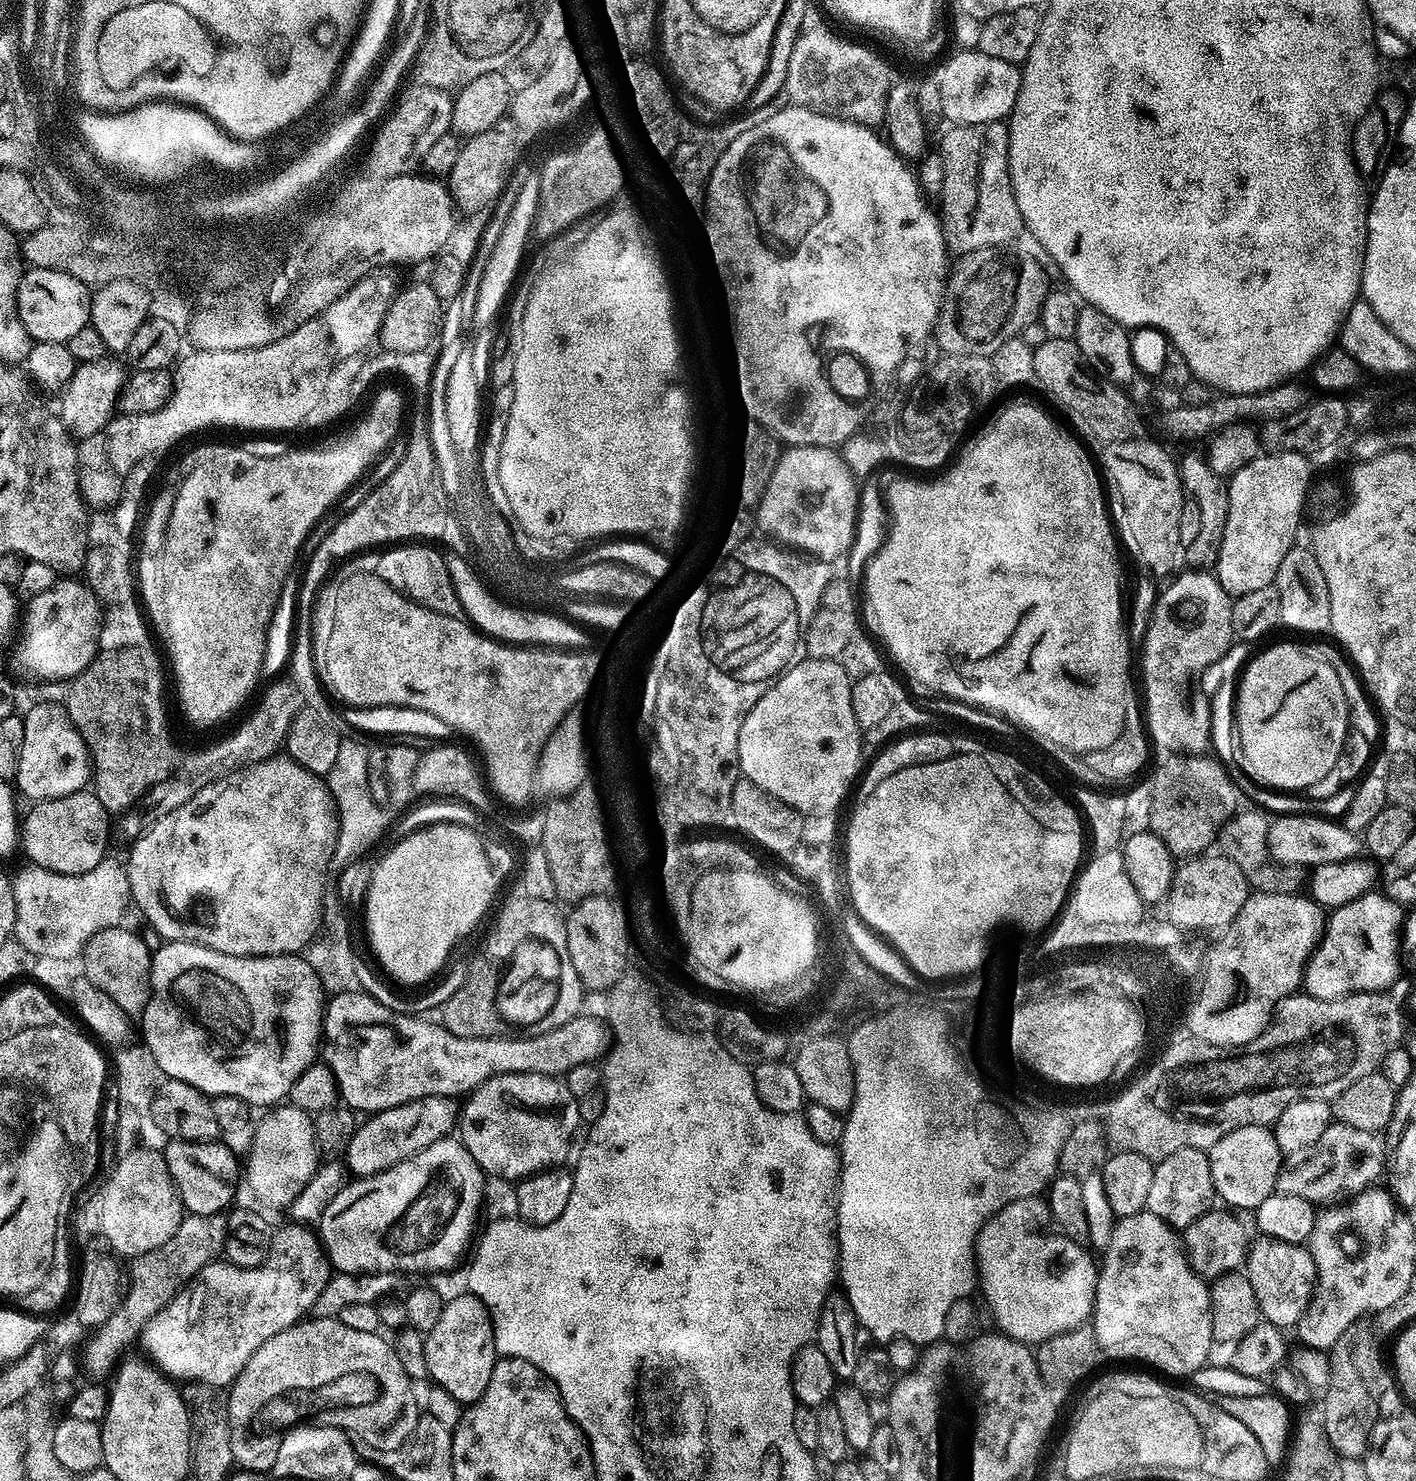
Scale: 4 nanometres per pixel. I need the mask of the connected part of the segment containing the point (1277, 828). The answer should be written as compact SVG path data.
M1315 814L1280 816L1271 821L1268 832L1268 855L1280 866L1315 866L1337 864L1359 857L1362 840L1357 833L1346 830L1343 823Z

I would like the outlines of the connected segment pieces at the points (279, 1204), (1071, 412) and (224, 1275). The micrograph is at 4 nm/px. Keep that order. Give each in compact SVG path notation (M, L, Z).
M276 1106L269 1112L269 1116L259 1117L252 1145L246 1149L246 1180L248 1176L248 1188L257 1205L288 1210L318 1167L314 1120L309 1113L291 1106Z
M1048 339L1033 349L1033 358L1035 383L1040 383L1045 394L1072 419L1077 428L1075 431L1085 441L1101 440L1101 445L1107 446L1131 440L1137 435L1136 408L1124 393L1127 391L1098 375L1086 358L1082 358L1082 350L1078 350L1075 339Z
M295 1222L289 1225L289 1228L281 1232L279 1229L273 1235L270 1250L258 1266L239 1268L227 1262L210 1263L192 1277L161 1312L150 1318L143 1330L142 1341L148 1351L147 1359L160 1372L176 1382L184 1380L227 1389L246 1362L250 1362L254 1350L266 1342L266 1338L274 1338L274 1334L299 1324L311 1313L330 1275L328 1255L324 1252L319 1235L311 1227Z

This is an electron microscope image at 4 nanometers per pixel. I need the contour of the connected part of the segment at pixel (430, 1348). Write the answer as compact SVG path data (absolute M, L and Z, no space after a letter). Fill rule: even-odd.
M463 1294L449 1299L442 1310L442 1318L434 1325L434 1330L426 1333L424 1338L424 1357L428 1367L428 1375L433 1384L442 1386L462 1406L473 1404L480 1399L486 1390L486 1382L490 1382L490 1374L494 1370L498 1353L492 1337L492 1320L488 1316L488 1308L476 1296Z

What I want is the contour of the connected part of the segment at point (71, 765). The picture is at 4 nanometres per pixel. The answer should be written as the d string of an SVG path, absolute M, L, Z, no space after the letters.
M36 704L24 716L24 742L20 744L20 788L32 799L57 800L75 792L85 791L93 779L92 757L84 739L78 734L68 716L68 709L60 704Z

